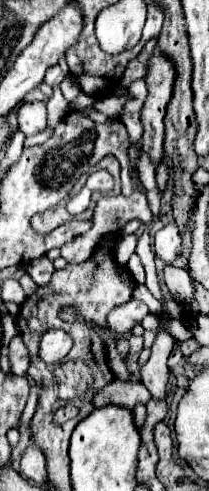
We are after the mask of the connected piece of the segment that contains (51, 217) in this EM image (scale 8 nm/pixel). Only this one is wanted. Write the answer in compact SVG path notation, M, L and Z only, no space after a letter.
M59 204L59 206L53 208L53 210L47 210L47 212L43 212L43 214L35 214L35 216L31 218L31 226L33 226L33 230L35 230L37 234L47 234L47 232L53 232L57 226L61 226L61 224L65 224L65 222L69 222L69 220L93 220L93 210L95 210L95 208L89 208L87 212L83 212L83 214L79 214L79 216L71 216L71 214L67 212L67 208L65 208L63 204Z

